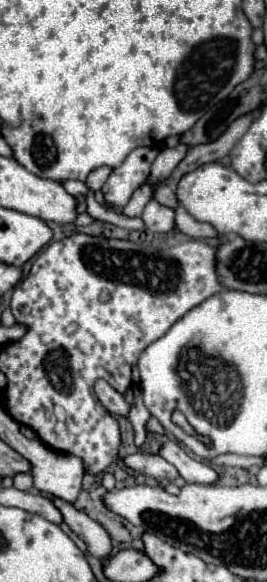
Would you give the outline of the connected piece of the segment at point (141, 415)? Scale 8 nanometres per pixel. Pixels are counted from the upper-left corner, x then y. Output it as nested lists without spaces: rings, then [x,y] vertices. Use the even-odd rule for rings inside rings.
[[[136,387],[136,389],[134,389],[134,403],[132,403],[130,415],[128,415],[128,419],[130,419],[130,423],[132,423],[134,431],[136,431],[136,437],[134,437],[134,445],[136,445],[136,447],[142,447],[144,441],[146,441],[146,429],[144,429],[144,427],[146,427],[148,417],[150,417],[150,413],[148,413],[148,409],[146,409],[144,403],[142,403],[142,393],[140,393],[140,389]]]

